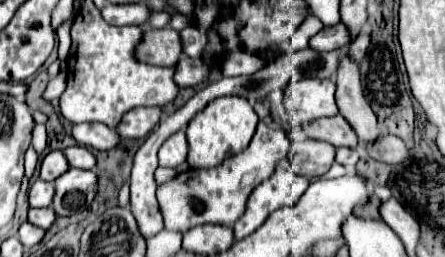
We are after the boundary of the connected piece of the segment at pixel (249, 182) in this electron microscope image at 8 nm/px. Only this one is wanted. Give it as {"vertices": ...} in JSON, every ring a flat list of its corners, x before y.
{"vertices":[[263,121,247,149,229,157,215,169,189,169,165,185,157,187,157,201,163,213,165,229,185,233,197,225,233,225,243,213,253,187,273,175,277,161,289,153,289,137,283,129,271,129]]}

